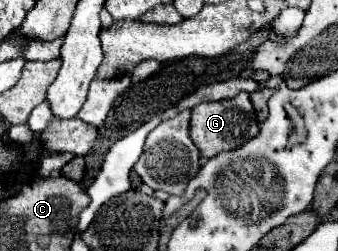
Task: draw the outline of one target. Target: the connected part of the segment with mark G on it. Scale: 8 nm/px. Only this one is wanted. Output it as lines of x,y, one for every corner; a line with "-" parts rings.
238,93
232,99
216,101
216,103
202,103
192,109
192,121
190,121
190,135
196,147
200,149
200,155
206,159
216,157
222,151
232,151
242,147
246,141
256,137
260,131
260,123
256,119
256,111
252,107
248,93

